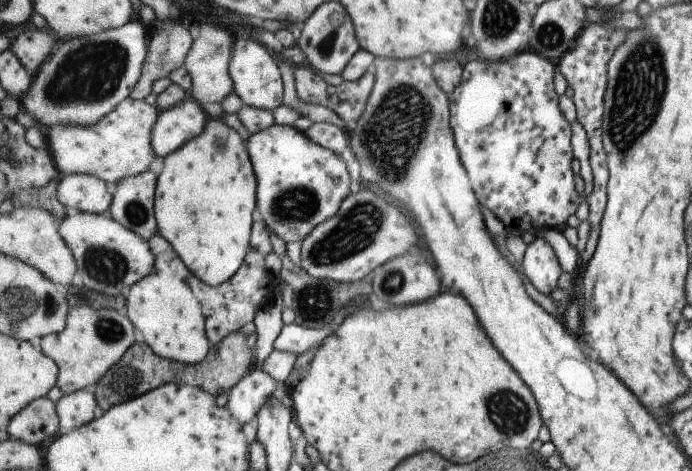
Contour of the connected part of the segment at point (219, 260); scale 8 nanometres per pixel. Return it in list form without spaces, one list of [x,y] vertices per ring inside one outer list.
[[[219,117],[211,118],[207,124],[207,128],[205,128],[205,132],[203,132],[203,136],[193,138],[185,146],[169,154],[164,159],[163,169],[158,180],[158,195],[155,202],[155,215],[157,216],[159,235],[164,237],[175,248],[179,257],[183,258],[183,262],[189,266],[191,272],[204,284],[219,286],[227,283],[227,280],[231,280],[241,270],[243,264],[246,263],[247,254],[251,250],[251,240],[254,235],[253,212],[258,207],[258,176],[251,161],[247,142],[243,140],[235,128],[227,126],[223,119]]]

